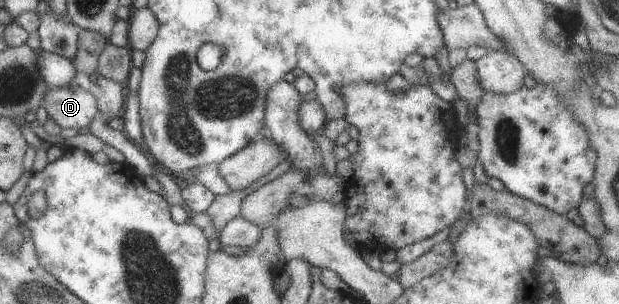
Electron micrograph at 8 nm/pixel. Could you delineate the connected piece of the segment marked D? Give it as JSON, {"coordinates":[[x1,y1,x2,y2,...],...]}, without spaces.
{"coordinates":[[73,82,48,88,44,93,42,106,46,108,48,119,61,129,74,128,79,132,88,130,99,111,94,95]]}

